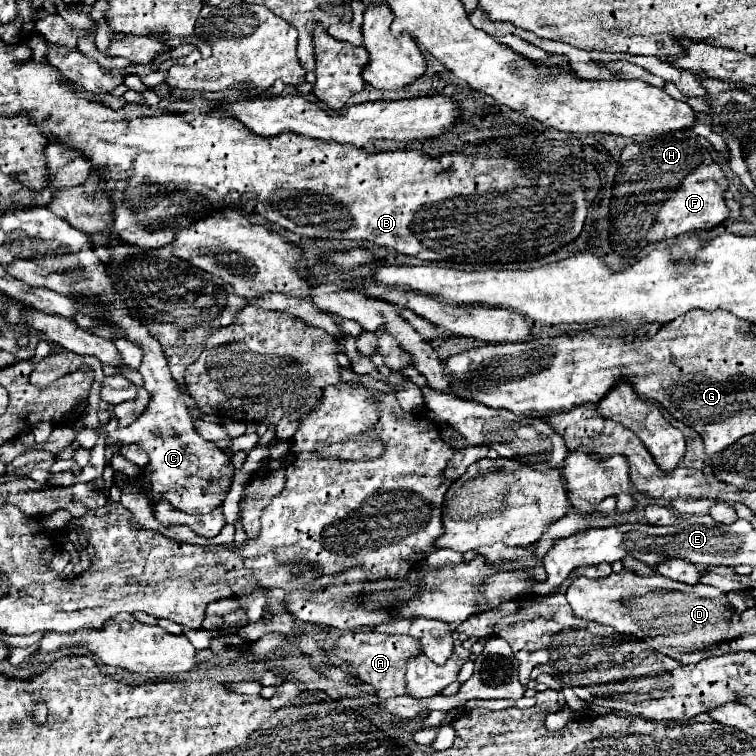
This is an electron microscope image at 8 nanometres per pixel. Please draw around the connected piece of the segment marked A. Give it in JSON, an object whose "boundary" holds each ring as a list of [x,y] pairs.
{"boundary":[[[345,632],[337,638],[333,650],[339,660],[343,660],[361,682],[375,688],[379,698],[393,698],[407,694],[405,692],[405,660],[417,656],[421,652],[419,642],[411,636],[387,636],[385,640],[379,638],[377,632]]]}

